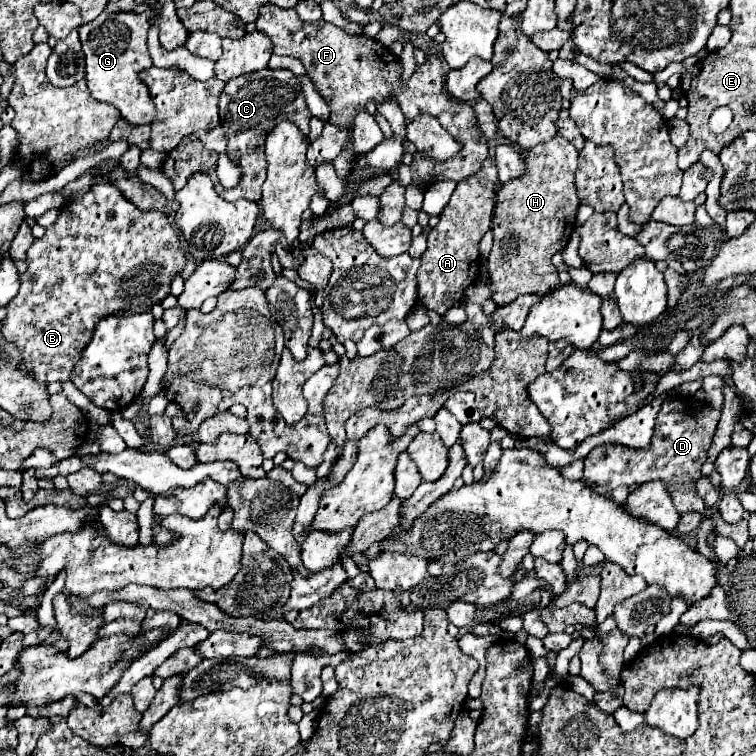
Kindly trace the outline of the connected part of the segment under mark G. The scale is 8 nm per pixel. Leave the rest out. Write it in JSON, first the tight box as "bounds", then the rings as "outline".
{"bounds":[78,12,156,124],"outline":[[[102,12],[90,24],[82,24],[78,28],[84,56],[86,56],[86,84],[90,94],[98,102],[108,102],[116,106],[124,120],[130,124],[150,124],[156,116],[154,104],[150,100],[148,88],[142,86],[138,74],[152,66],[152,58],[148,54],[148,30],[150,30],[150,16],[148,12]]]}

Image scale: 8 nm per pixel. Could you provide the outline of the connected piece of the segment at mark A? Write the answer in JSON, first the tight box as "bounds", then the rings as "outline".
{"bounds":[418,158,498,314],"outline":[[[486,158],[482,168],[472,174],[470,178],[464,178],[462,182],[458,182],[456,190],[452,192],[450,202],[446,204],[446,208],[440,214],[440,222],[430,230],[428,234],[428,248],[426,252],[420,256],[422,264],[418,268],[418,298],[422,300],[422,304],[438,314],[448,312],[450,308],[456,308],[462,304],[462,296],[464,290],[476,280],[478,276],[478,242],[480,238],[490,230],[490,220],[492,220],[492,208],[494,208],[494,186],[498,184],[498,170],[496,170],[496,162],[494,158]]]}

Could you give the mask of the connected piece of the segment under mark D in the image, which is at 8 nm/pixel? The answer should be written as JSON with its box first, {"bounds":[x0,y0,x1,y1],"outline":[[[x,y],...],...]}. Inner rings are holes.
{"bounds":[584,394,720,512],"outline":[[[674,394],[658,412],[650,448],[634,450],[620,444],[596,446],[584,460],[584,482],[602,494],[610,494],[620,484],[640,486],[652,480],[662,480],[678,512],[704,512],[706,506],[696,494],[696,480],[708,456],[708,448],[712,446],[718,420],[720,410],[710,408],[706,402],[698,402],[694,396]]]}

